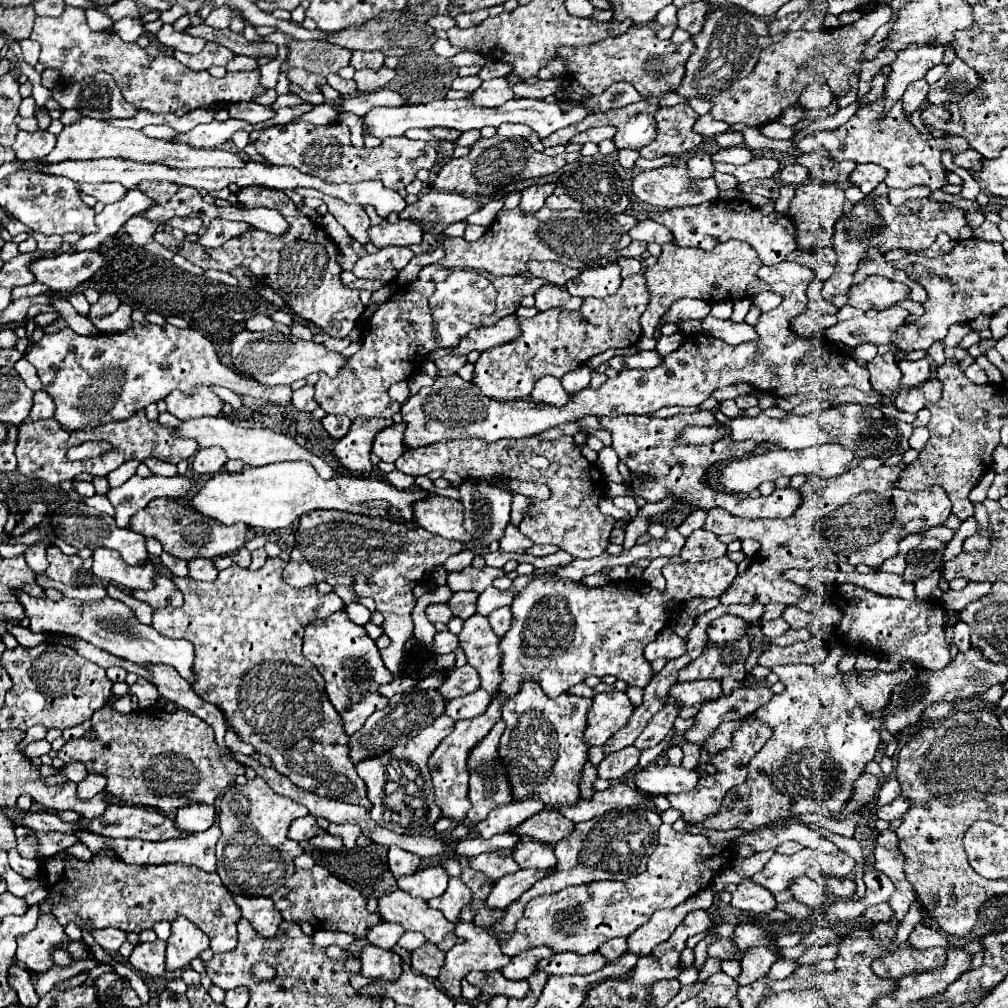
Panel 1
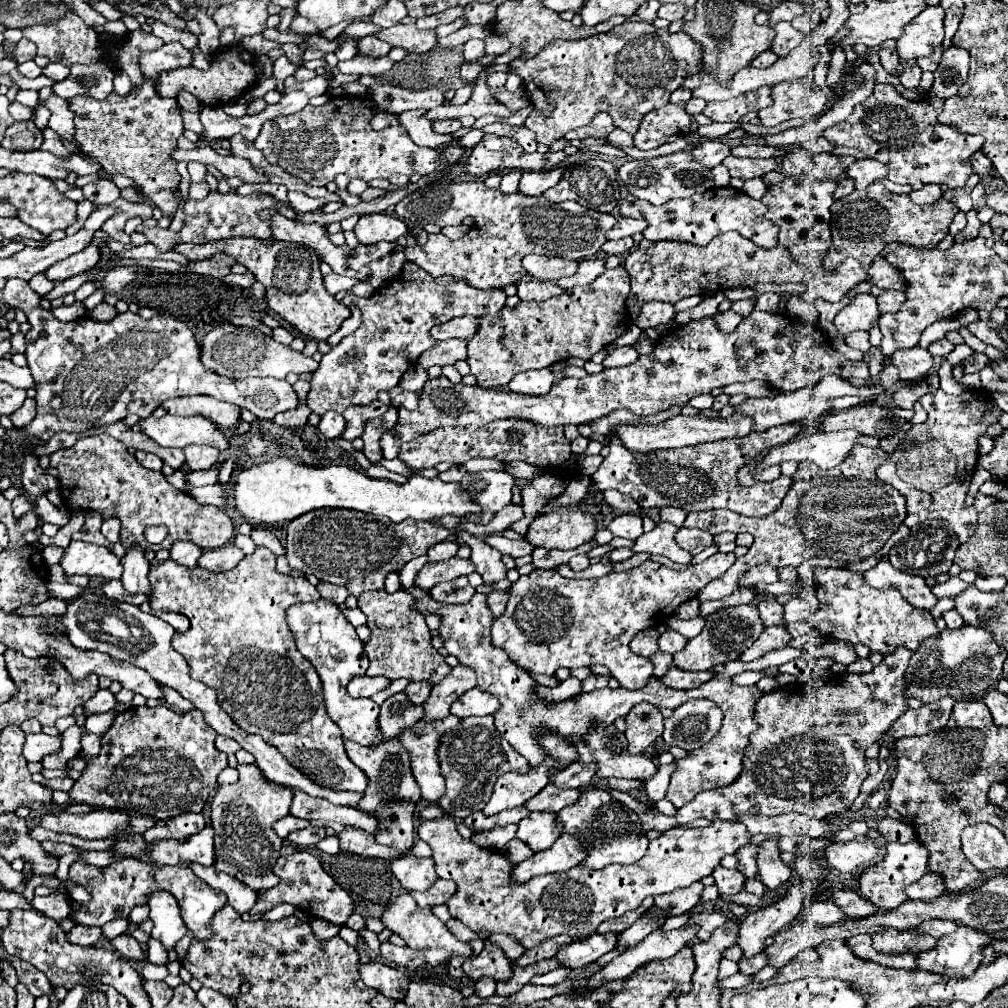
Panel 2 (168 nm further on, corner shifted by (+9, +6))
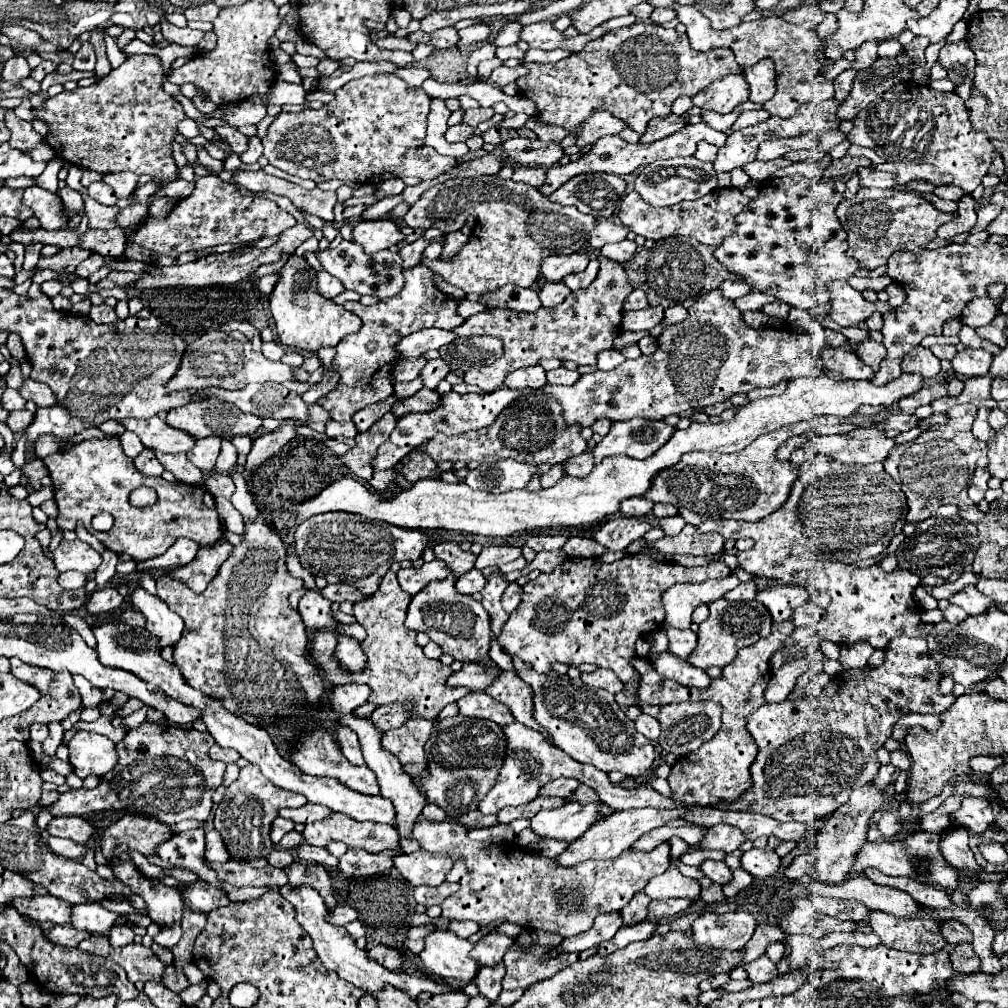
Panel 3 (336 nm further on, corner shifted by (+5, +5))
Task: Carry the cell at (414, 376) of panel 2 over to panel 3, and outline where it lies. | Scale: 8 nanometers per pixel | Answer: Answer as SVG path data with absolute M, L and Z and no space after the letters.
M433 359L433 361L427 361L425 369L421 371L421 377L423 377L423 383L427 389L437 389L439 381L447 377L449 373L449 365L445 365L445 361L441 359Z

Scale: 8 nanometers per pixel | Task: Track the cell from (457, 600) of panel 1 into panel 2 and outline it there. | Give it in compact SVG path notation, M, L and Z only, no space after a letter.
M465 576L431 588L433 600L441 604L467 604L473 598L473 594L475 594L475 588L469 584Z

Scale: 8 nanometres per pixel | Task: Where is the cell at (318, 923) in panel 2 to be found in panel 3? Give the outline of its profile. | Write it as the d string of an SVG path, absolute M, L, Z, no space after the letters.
M289 885L281 887L279 893L295 907L295 917L297 917L297 923L309 933L311 941L313 941L313 949L317 951L319 959L323 961L323 965L331 971L335 971L341 979L353 983L353 985L359 985L359 989L367 991L367 993L377 993L381 991L385 985L393 985L395 989L401 989L405 991L409 997L417 999L419 993L423 991L429 991L429 993L451 993L455 987L449 987L445 983L437 983L433 979L421 979L421 977L411 977L407 973L395 973L395 971L389 971L385 967L381 967L379 963L375 961L369 961L367 959L367 951L365 949L359 949L355 945L355 939L347 933L345 927L337 927L337 925L331 925L325 921L325 915L327 915L327 905L321 901L321 895L315 891L315 889L309 889L307 885L299 885L297 889L289 889Z

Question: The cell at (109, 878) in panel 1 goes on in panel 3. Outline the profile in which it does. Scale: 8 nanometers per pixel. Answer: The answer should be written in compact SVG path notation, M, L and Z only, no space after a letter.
M197 879L195 885L187 885L187 889L181 891L181 895L183 895L183 901L189 905L189 909L199 911L199 913L211 913L213 909L231 903L225 891L201 879Z

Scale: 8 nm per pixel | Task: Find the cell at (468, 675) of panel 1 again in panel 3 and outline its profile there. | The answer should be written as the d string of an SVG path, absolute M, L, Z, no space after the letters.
M393 703L393 705L381 705L375 707L375 711L369 715L369 721L373 721L373 725L377 725L379 733L385 733L389 729L401 727L411 715L411 707L409 705L401 705L401 703Z

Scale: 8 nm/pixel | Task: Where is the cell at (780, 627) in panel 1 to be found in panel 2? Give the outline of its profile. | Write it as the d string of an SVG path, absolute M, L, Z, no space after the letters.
M763 598L757 602L757 608L759 608L759 614L761 614L761 622L765 626L771 626L771 624L785 624L783 620L783 606L777 604L773 598Z

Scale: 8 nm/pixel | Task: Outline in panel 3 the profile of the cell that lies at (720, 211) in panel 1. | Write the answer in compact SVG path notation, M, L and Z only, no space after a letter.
M723 189L723 191L713 191L695 201L681 201L673 207L655 209L649 203L645 203L639 197L639 193L631 191L631 193L625 193L625 197L621 201L619 219L625 227L629 227L637 235L643 235L645 239L657 241L657 239L671 237L671 235L689 235L689 237L695 237L703 245L717 247L727 235L733 233L735 217L743 211L743 207L747 203L749 203L749 199L739 189Z

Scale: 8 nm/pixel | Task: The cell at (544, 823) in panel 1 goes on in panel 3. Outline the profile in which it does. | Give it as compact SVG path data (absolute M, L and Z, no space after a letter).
M475 809L475 811L469 811L463 817L459 817L459 823L463 823L469 829L475 829L475 827L491 827L491 825L497 825L497 817L495 815L485 815L479 809Z

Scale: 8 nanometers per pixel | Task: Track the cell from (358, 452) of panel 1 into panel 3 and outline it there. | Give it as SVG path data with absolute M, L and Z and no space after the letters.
M389 395L385 401L373 403L373 405L369 405L367 409L361 409L359 413L355 413L355 415L353 415L353 423L355 423L357 429L363 433L363 431L367 431L377 419L381 419L385 413L389 413L391 407L393 407L397 401L399 401L399 397Z

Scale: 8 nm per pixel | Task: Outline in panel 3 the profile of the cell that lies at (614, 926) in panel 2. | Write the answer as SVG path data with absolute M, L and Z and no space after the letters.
M645 891L637 893L637 897L633 897L633 901L629 901L629 905L625 905L625 909L621 909L623 923L625 925L641 923L647 917L647 905L649 905L649 901L651 899L645 895Z

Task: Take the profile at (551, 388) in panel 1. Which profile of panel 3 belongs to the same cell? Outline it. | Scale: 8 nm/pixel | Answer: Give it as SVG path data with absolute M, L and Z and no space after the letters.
M533 365L533 367L525 367L525 369L509 373L503 385L509 389L525 389L525 387L541 389L545 383L547 383L545 369L541 365Z

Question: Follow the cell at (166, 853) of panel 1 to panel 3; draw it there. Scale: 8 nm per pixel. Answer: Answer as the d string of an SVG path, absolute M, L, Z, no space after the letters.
M213 829L207 833L207 847L205 847L205 859L209 863L225 863L229 861L229 853L225 849L225 843L221 841L221 835Z

